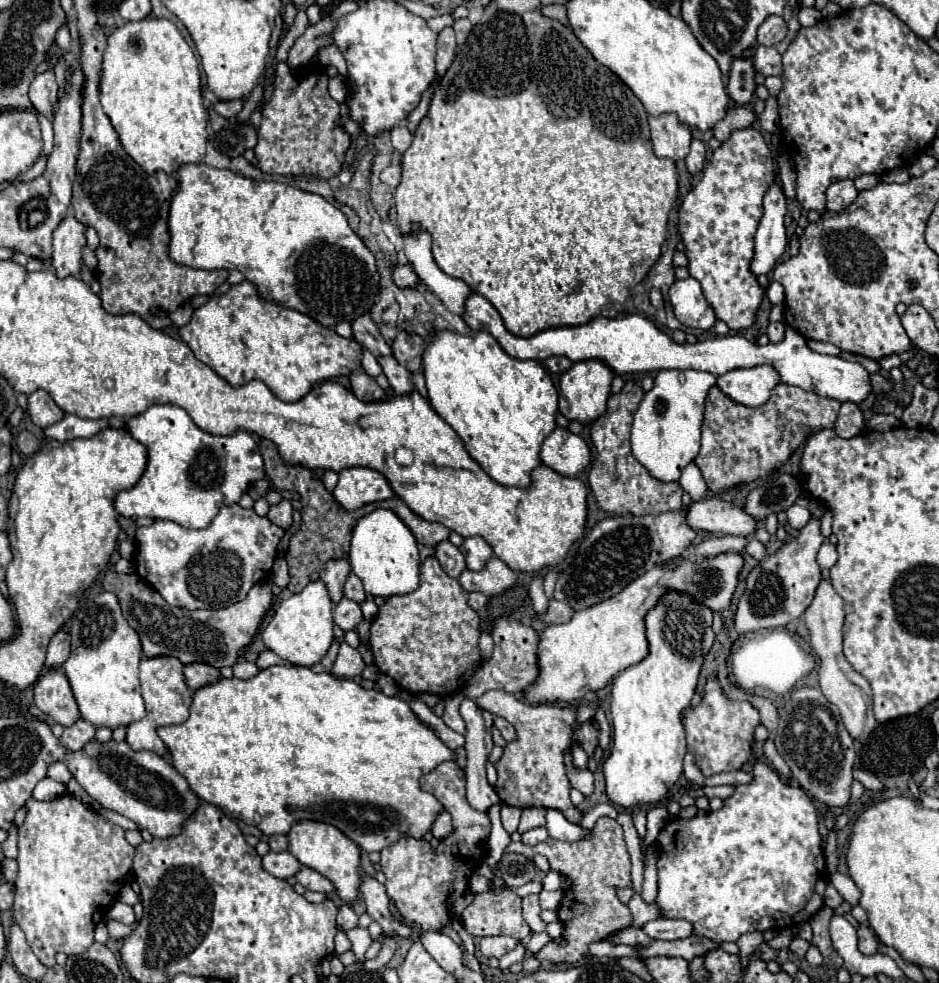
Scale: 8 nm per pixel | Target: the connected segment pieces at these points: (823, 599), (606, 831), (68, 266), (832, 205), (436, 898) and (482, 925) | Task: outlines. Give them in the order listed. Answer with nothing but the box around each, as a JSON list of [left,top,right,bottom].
[[803,580,877,742],[505,817,631,962],[53,216,87,278],[827,180,857,212],[381,760,491,932],[461,890,529,940]]

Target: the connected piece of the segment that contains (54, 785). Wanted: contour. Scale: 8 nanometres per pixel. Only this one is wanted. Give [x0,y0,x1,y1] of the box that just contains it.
[33,778,67,800]

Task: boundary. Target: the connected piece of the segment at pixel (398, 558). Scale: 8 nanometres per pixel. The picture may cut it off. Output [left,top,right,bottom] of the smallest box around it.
[349,508,419,598]

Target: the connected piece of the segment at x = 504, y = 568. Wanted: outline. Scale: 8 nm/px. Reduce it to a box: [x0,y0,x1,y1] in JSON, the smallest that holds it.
[459,556,515,596]

